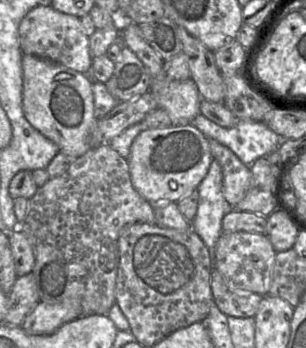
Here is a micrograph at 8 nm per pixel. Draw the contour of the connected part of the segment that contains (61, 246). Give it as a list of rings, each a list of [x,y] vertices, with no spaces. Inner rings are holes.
[[[108,143],[93,147],[82,156],[72,159],[68,168],[63,173],[49,178],[42,186],[38,187],[35,194],[28,199],[26,217],[19,223],[19,228],[16,228],[25,234],[34,251],[35,265],[32,273],[36,280],[39,301],[47,304],[58,304],[70,300],[79,300],[82,306],[83,316],[107,314],[115,303],[115,285],[119,262],[118,240],[120,233],[124,227],[138,222],[156,225],[153,206],[145,200],[132,185],[127,159],[121,157]]]

